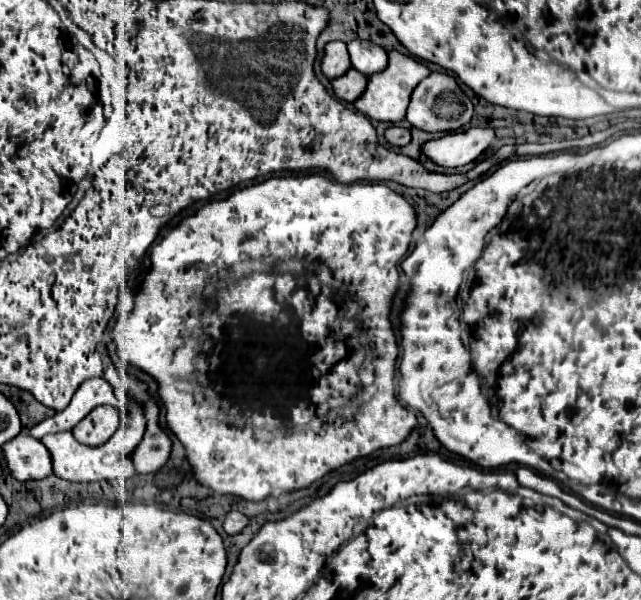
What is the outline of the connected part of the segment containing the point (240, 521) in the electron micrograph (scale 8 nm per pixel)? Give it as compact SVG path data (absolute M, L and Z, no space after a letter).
M228 512L224 516L224 532L226 534L238 534L244 530L244 526L248 524L248 518L242 512Z

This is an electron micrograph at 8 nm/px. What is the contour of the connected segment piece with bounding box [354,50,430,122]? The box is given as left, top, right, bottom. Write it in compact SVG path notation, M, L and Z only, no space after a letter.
M390 50L388 52L388 66L382 70L382 72L376 72L372 76L368 76L368 84L366 84L366 90L362 92L362 96L358 100L354 100L354 106L360 114L368 116L372 114L374 118L370 120L376 120L376 118L384 118L382 122L390 120L390 122L400 122L404 120L406 116L406 108L408 108L408 102L410 102L410 94L412 90L418 86L418 82L422 78L426 78L430 74L430 68L424 64L424 62L418 62L414 60L412 56L406 56L406 54L400 54L396 50Z

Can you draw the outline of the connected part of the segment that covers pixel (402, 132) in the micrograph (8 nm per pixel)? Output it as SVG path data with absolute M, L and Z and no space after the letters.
M388 126L384 132L384 138L392 146L406 146L410 142L410 130L402 126Z

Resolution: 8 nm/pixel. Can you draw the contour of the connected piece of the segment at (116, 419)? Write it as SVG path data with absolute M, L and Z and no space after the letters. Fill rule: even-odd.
M100 406L72 428L72 436L84 446L104 444L120 428L120 410L114 406Z

